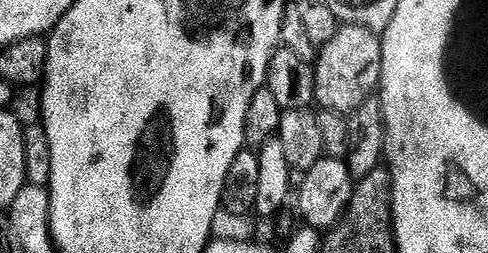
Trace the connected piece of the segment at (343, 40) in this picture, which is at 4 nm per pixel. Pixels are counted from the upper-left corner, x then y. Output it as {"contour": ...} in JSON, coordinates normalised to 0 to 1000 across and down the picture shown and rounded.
{"contour":[[[713,95],[652,194],[645,273],[645,411],[656,431],[717,451],[762,391],[785,300],[785,162],[738,95]]]}

